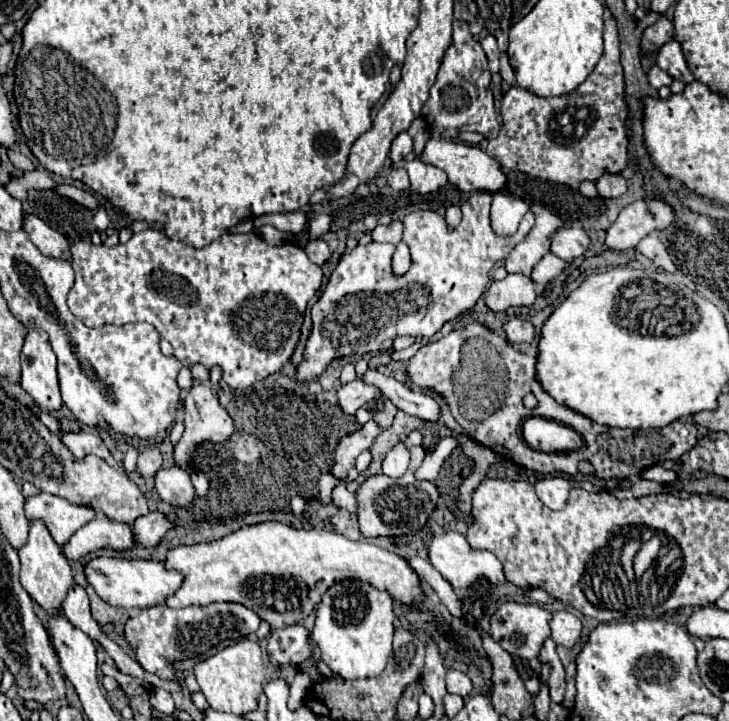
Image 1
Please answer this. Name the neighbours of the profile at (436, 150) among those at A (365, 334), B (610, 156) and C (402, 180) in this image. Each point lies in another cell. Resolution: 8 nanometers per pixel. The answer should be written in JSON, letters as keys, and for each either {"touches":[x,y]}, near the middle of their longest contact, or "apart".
{"A":{"touches":[480,190]},"B":{"touches":[495,159]},"C":"apart"}

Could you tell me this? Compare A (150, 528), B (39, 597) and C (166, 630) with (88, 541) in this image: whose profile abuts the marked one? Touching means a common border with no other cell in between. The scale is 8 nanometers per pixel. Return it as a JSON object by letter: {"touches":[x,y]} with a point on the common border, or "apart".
{"A":{"touches":[132,536]},"B":{"touches":[64,554]},"C":"apart"}

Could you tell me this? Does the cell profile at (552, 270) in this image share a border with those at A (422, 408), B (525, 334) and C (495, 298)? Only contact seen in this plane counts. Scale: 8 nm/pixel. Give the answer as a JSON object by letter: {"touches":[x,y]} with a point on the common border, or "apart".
{"A":"apart","B":"apart","C":{"touches":[533,282]}}

